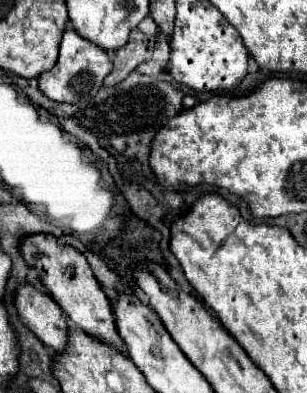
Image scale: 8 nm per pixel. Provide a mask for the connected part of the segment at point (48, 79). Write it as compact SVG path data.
M66 30L62 44L60 44L60 56L52 70L44 72L38 82L40 90L54 102L82 102L92 100L96 92L102 88L102 80L112 70L112 60L108 52L102 52L102 48L94 48L88 40L82 40L74 30Z

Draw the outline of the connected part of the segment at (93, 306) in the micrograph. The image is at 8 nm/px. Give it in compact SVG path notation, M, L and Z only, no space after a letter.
M34 236L34 240L26 240L26 244L22 244L22 256L26 256L28 264L32 264L44 276L44 288L68 314L68 320L74 328L98 338L104 344L114 346L118 352L124 352L124 342L116 328L112 304L92 274L92 268L82 252L72 246L58 246L54 236Z

